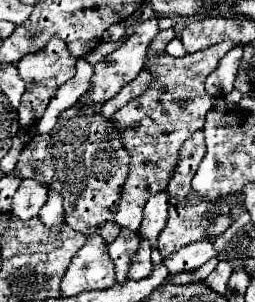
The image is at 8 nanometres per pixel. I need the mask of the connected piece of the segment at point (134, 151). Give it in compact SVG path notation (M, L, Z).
M219 44L217 48L209 48L205 52L187 54L185 58L173 58L165 52L147 50L143 68L153 78L149 88L111 116L111 122L121 134L121 142L131 158L129 174L121 186L121 198L113 216L119 226L137 232L143 218L143 206L149 196L167 188L167 182L179 162L181 144L189 140L193 132L203 128L205 114L213 108L213 96L203 86L205 78L217 68L217 62L231 48L231 44Z

